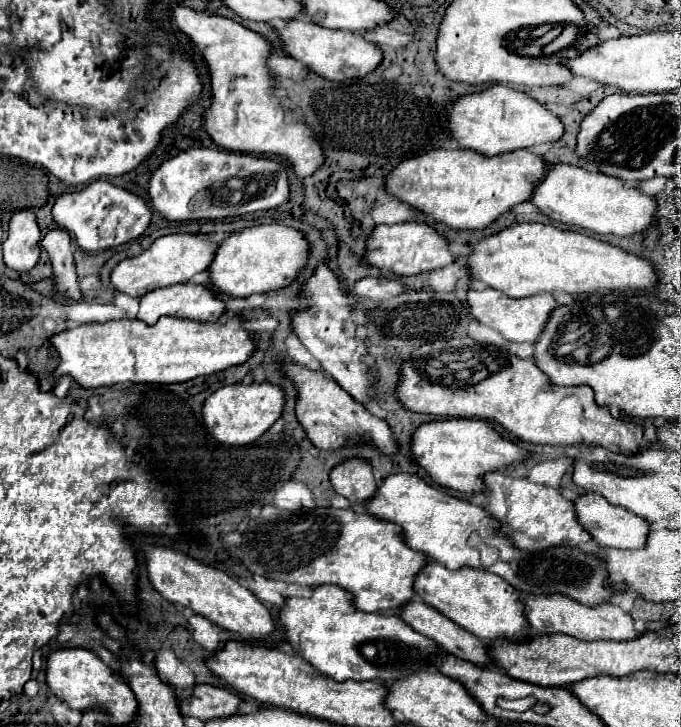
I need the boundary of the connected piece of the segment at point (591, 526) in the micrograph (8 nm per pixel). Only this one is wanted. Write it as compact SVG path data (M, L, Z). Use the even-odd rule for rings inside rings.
M584 493L584 495L576 497L574 509L576 509L578 523L584 529L588 529L588 533L592 535L592 539L598 545L616 547L616 549L640 549L640 547L644 547L644 541L646 541L646 535L648 535L648 523L642 517L634 515L632 511L610 505L598 493Z

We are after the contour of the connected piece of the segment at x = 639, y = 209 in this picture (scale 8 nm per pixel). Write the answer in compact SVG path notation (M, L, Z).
M554 163L548 165L548 173L534 187L530 201L544 213L546 217L574 225L578 229L588 229L594 233L612 233L612 235L632 235L644 231L656 211L656 201L648 195L638 193L634 187L626 187L620 179L608 177L604 173L590 173L586 169Z

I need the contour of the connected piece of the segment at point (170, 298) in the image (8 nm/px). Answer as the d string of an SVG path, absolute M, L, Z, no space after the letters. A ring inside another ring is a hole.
M178 283L162 289L148 291L144 297L140 297L140 311L136 315L138 321L144 321L148 325L156 323L160 317L178 317L178 319L188 319L188 321L200 321L200 323L210 323L218 321L218 317L224 313L224 303L216 299L216 293L204 285L188 285L188 283Z

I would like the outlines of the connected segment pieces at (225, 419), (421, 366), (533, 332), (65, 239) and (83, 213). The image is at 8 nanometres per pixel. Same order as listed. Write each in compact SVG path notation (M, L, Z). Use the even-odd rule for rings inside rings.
M250 383L250 385L228 385L212 393L202 405L202 421L208 433L220 445L240 447L256 441L282 413L284 393L272 383Z
M436 339L416 349L414 357L416 361L410 357L400 363L394 389L396 399L408 411L494 421L520 441L540 445L590 443L616 453L634 453L634 449L646 447L642 429L614 419L608 409L596 407L588 385L556 387L534 361L504 353L500 347L482 345L474 339ZM438 357L448 357L448 363L434 363ZM436 379L438 385L434 385Z
M470 289L466 295L466 303L470 307L472 317L482 325L492 327L508 341L526 341L526 343L536 341L536 337L540 335L540 329L544 327L544 321L548 319L548 311L552 311L558 305L550 293L512 299L512 297L506 297L504 293L496 293L494 289Z
M54 229L42 239L42 247L48 251L52 261L52 279L58 295L68 299L82 299L82 291L76 277L76 263L72 251L72 239L66 231Z
M96 179L80 191L58 195L52 207L52 217L62 229L66 229L76 239L76 243L84 251L98 251L118 247L126 241L140 237L146 231L152 215L144 199L108 181Z

